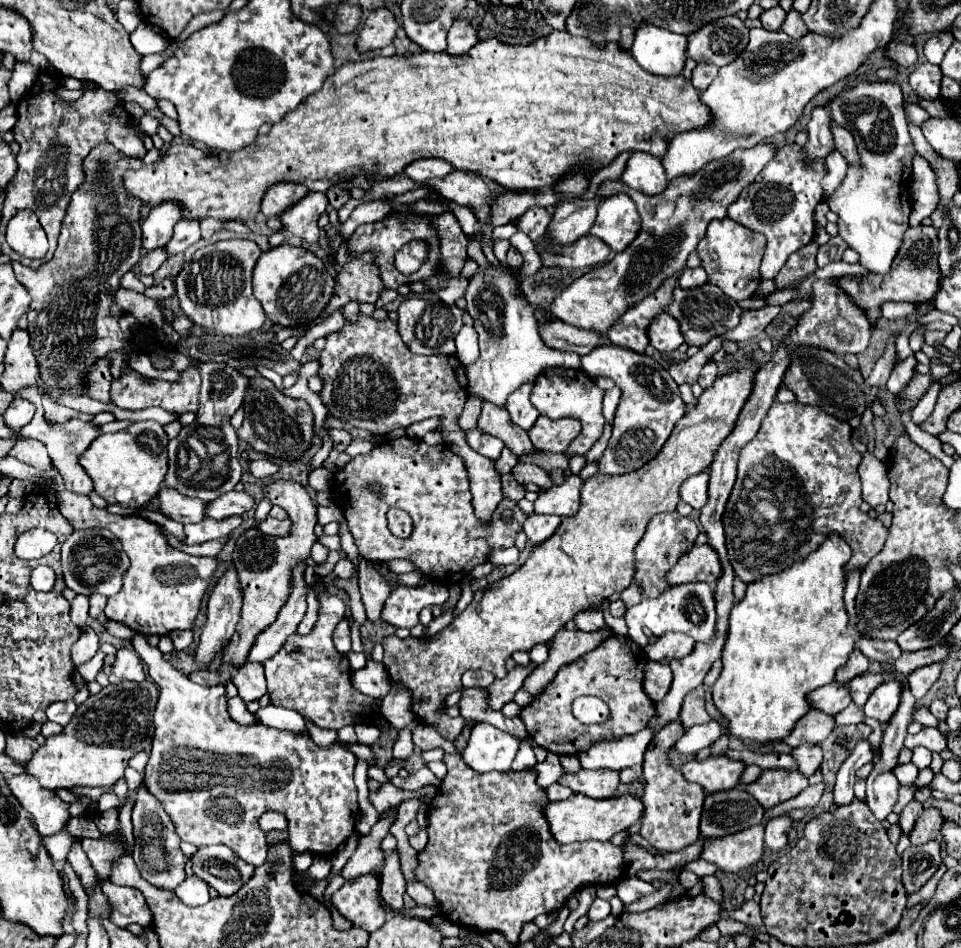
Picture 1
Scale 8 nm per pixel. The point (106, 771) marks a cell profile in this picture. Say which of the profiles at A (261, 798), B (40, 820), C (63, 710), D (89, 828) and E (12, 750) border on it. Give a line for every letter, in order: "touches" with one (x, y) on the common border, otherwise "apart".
A: touches (154, 710)
B: touches (39, 782)
C: touches (71, 717)
D: apart
E: touches (32, 755)

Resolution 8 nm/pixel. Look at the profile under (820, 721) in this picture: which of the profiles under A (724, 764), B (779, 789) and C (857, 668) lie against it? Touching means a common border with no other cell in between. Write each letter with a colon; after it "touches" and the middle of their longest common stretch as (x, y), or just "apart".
A: apart
B: apart
C: apart

